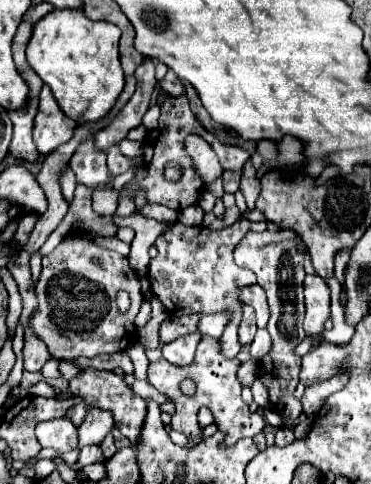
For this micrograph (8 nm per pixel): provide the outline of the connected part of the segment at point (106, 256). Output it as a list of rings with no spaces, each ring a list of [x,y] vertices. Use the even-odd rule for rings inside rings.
[[[64,239],[50,255],[42,259],[42,273],[36,289],[40,307],[38,313],[32,319],[32,327],[36,333],[44,339],[44,343],[50,349],[52,357],[58,359],[78,359],[78,357],[96,357],[102,353],[118,353],[124,351],[134,339],[136,339],[136,325],[134,319],[140,311],[140,305],[144,301],[144,295],[140,291],[140,281],[134,269],[130,267],[128,259],[122,257],[120,253],[98,247],[90,241],[74,241],[74,239]],[[92,257],[100,257],[100,265],[92,263]],[[120,289],[126,289],[132,299],[132,307],[126,315],[120,315],[116,309],[116,293]]]

